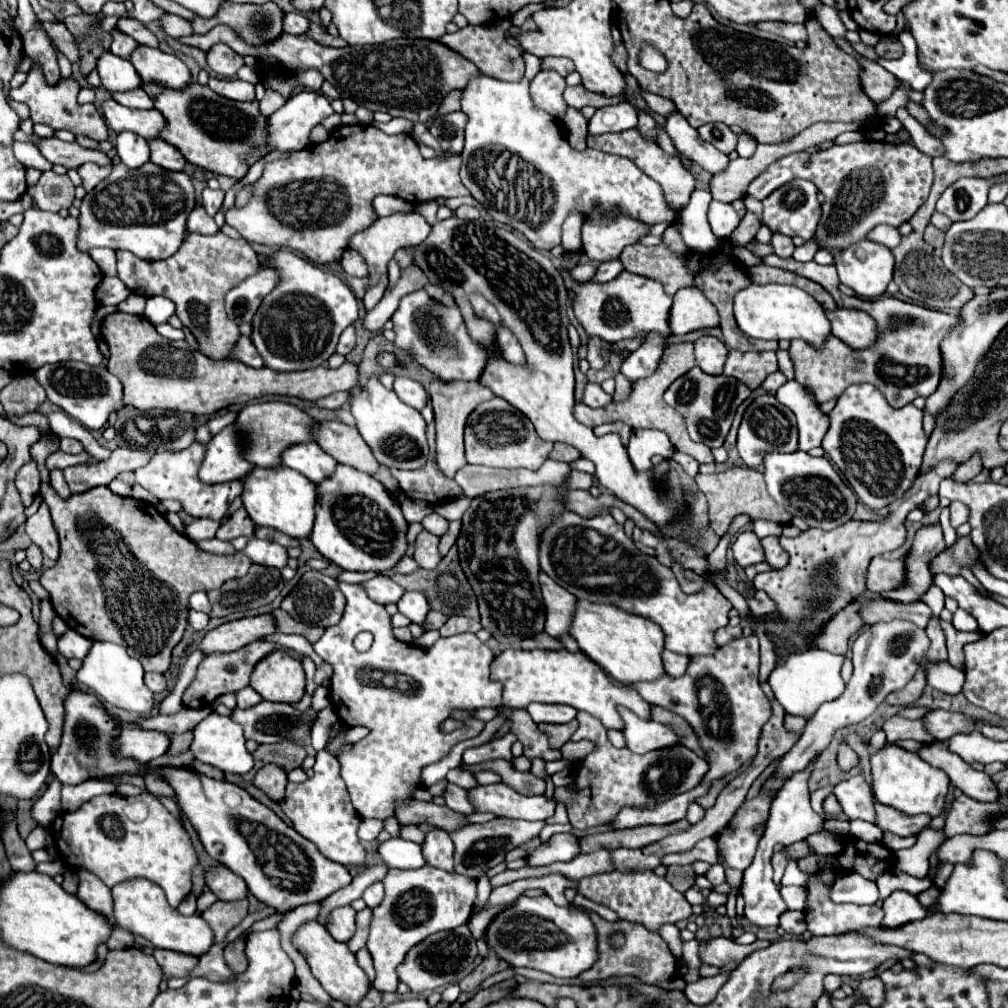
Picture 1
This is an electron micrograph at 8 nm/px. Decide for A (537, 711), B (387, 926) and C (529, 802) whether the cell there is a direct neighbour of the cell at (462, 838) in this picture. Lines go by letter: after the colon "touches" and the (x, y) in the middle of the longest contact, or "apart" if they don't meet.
A: apart
B: touches (464, 875)
C: touches (520, 819)

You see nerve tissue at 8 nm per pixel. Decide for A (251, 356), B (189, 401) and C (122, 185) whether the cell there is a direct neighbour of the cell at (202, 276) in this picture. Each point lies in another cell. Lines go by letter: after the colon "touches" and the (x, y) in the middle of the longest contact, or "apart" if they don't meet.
A: touches (233, 347)
B: touches (212, 358)
C: touches (155, 259)

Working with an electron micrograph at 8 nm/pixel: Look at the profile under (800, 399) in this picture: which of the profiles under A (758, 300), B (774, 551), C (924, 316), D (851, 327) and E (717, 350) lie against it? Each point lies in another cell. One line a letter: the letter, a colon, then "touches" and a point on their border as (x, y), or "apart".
A: apart
B: apart
C: touches (809, 388)
D: apart
E: apart

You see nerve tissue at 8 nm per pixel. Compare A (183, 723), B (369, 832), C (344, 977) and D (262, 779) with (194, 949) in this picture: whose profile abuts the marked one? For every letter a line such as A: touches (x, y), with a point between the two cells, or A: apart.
A: apart
B: apart
C: apart
D: apart

